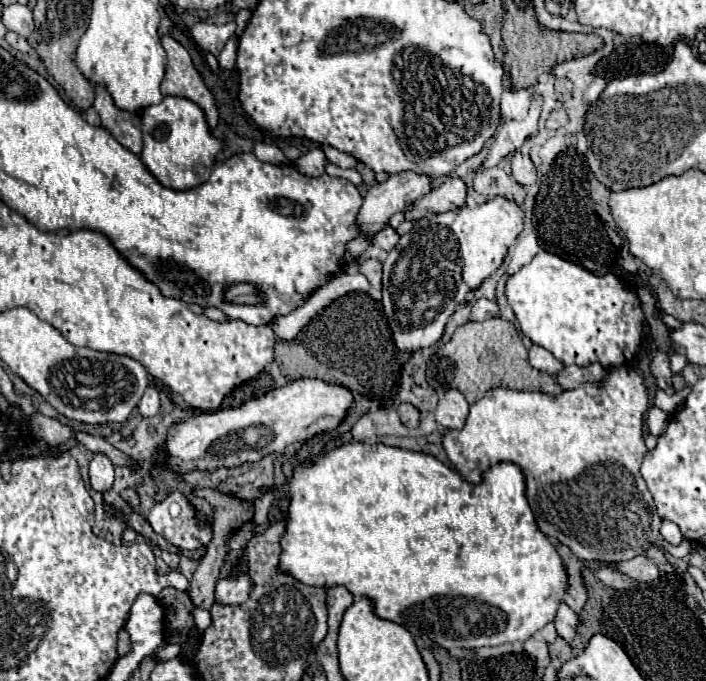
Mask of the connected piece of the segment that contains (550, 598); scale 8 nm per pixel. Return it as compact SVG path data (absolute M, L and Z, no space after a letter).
M347 443L341 445L309 463L303 463L295 469L291 481L287 481L281 489L283 495L291 497L289 505L289 523L287 531L281 539L281 561L279 567L289 571L295 579L305 585L319 585L319 587L333 587L345 585L353 595L369 597L375 603L375 613L383 619L395 621L403 625L409 633L425 633L431 641L439 643L445 649L455 647L495 647L503 643L527 641L547 623L555 621L555 611L567 593L567 571L563 571L563 559L555 551L555 545L549 541L543 531L539 531L533 511L525 497L525 475L515 463L497 463L483 473L481 483L473 485L467 483L457 471L449 469L433 455L413 453L399 447L387 447L383 443Z

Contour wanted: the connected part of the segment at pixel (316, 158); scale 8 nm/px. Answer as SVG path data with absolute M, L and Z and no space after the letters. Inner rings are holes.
M315 147L305 155L301 155L297 161L293 161L293 167L303 175L319 177L319 175L325 173L325 155L319 147Z

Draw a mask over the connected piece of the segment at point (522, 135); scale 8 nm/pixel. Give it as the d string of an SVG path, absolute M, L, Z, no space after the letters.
M533 93L531 97L531 107L525 119L521 121L503 121L501 131L495 135L495 143L489 149L489 157L485 159L483 167L493 167L497 165L505 155L509 155L515 149L507 149L507 147L521 147L527 139L537 135L537 121L539 121L539 113L543 107L543 97L539 93Z

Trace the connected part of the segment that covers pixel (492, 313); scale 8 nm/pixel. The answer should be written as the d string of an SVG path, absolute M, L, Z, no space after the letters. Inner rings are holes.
M479 299L479 301L475 301L475 305L473 305L471 321L485 321L485 319L491 319L491 317L497 317L497 315L499 315L499 307L497 307L495 301Z

